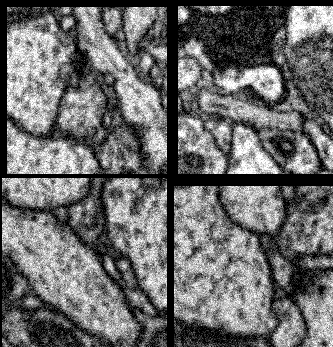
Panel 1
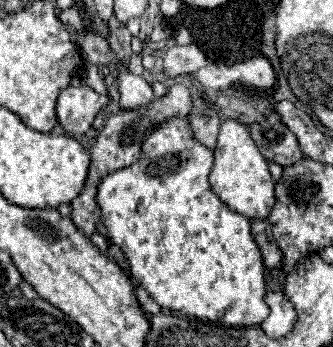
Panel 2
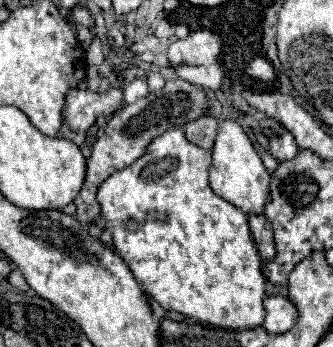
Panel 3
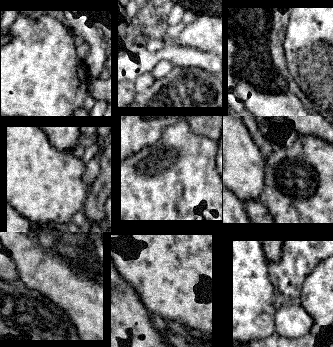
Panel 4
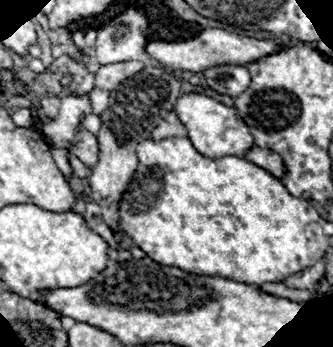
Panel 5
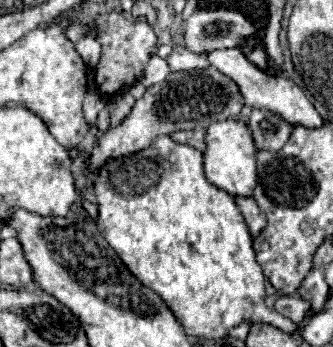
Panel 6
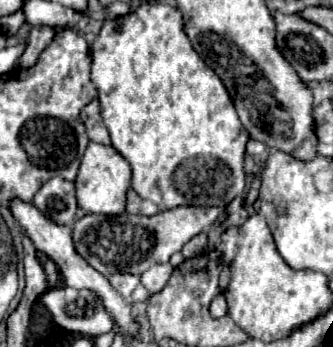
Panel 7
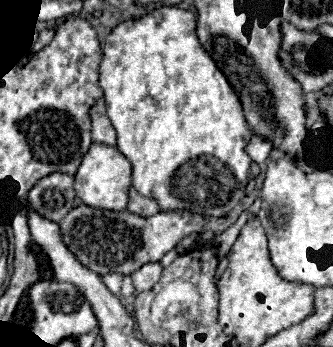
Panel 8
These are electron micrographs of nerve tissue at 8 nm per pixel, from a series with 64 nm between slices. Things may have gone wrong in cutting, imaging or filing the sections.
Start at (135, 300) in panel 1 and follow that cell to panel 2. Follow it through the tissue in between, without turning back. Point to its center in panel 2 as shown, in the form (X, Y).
(151, 307)

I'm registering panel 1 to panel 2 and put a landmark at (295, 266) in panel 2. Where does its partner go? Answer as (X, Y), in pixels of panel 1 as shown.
(302, 278)

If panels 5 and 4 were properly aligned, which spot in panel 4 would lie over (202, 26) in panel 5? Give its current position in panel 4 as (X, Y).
(288, 83)

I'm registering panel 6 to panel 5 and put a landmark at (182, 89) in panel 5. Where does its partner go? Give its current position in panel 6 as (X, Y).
(229, 114)

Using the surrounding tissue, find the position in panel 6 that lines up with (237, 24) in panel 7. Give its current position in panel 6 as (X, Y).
(128, 334)

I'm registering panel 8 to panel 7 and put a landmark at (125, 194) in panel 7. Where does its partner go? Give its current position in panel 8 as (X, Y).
(124, 191)

